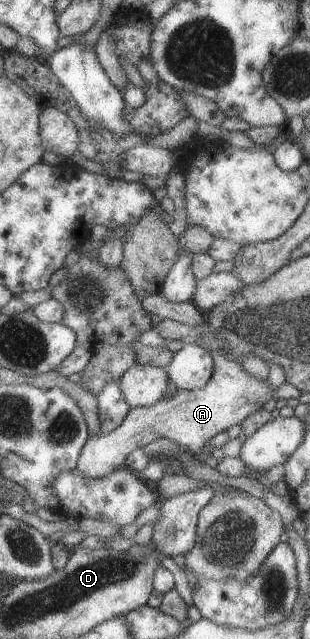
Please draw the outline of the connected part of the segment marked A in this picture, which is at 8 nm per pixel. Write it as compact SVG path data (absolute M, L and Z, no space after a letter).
M203 347L211 353L213 371L201 389L173 391L171 397L163 397L145 407L132 407L125 419L113 431L105 435L89 436L77 458L76 470L85 479L101 479L123 466L128 453L142 448L156 439L168 439L178 446L189 449L201 457L201 449L209 438L232 425L241 423L261 405L270 406L274 388L261 379L251 377L243 367L233 360L226 360L220 353Z

